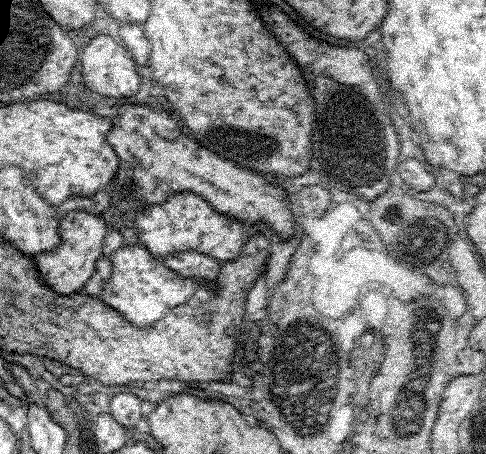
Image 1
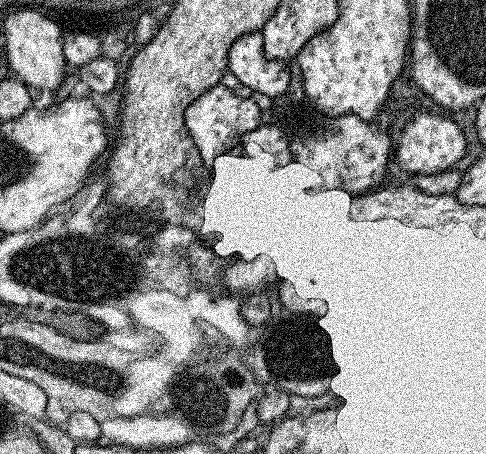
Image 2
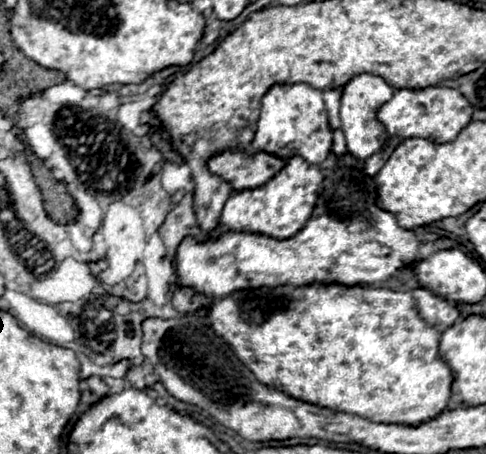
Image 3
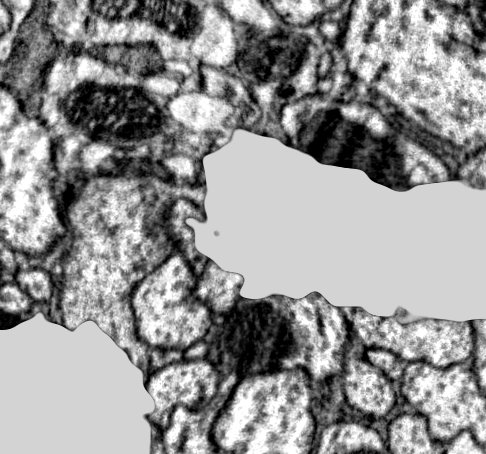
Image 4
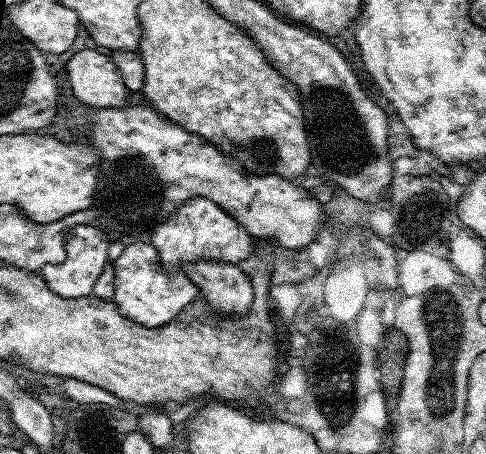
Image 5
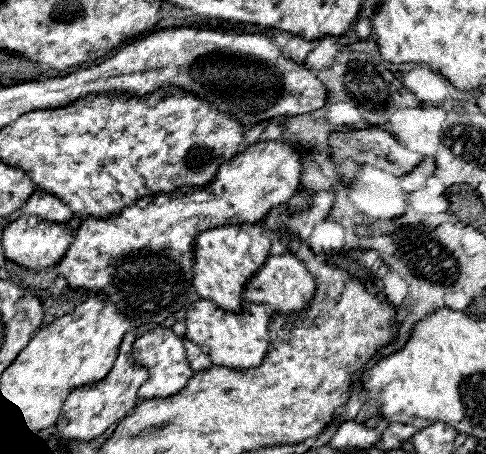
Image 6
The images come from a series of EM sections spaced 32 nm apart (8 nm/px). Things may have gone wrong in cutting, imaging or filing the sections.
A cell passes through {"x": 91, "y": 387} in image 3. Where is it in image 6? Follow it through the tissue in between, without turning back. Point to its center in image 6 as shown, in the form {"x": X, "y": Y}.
{"x": 363, "y": 28}

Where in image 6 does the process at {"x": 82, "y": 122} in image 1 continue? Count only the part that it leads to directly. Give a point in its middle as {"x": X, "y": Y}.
{"x": 79, "y": 349}

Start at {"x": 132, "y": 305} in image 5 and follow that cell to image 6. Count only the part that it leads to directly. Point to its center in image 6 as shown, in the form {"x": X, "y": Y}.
{"x": 226, "y": 339}

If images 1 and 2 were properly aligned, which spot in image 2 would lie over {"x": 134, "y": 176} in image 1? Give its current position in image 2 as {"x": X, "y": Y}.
{"x": 316, "y": 129}

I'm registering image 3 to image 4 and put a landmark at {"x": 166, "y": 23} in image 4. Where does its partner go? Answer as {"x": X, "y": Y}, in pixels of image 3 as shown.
{"x": 35, "y": 243}

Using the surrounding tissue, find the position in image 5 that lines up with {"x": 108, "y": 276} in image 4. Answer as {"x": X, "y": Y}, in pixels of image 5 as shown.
{"x": 170, "y": 354}

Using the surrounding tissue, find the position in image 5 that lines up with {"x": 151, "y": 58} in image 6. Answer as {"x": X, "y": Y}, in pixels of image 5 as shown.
{"x": 306, "y": 54}

